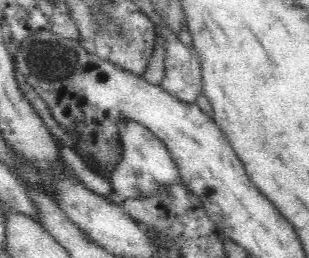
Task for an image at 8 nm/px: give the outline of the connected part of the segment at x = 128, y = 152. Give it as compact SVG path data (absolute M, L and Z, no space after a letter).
M121 116L118 121L123 158L108 176L112 186L112 193L108 195L108 200L112 204L117 203L122 206L124 199L150 198L152 193L159 191L159 186L181 182L177 165L172 160L172 154L168 152L166 143L162 143L162 140L152 134L148 128L134 120Z

